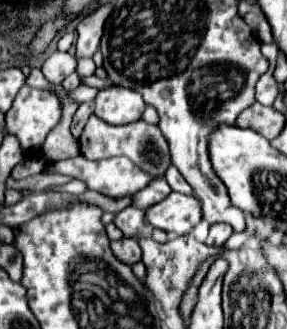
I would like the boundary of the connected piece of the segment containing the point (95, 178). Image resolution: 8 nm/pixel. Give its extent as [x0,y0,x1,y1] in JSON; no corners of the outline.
[44,154,156,198]

